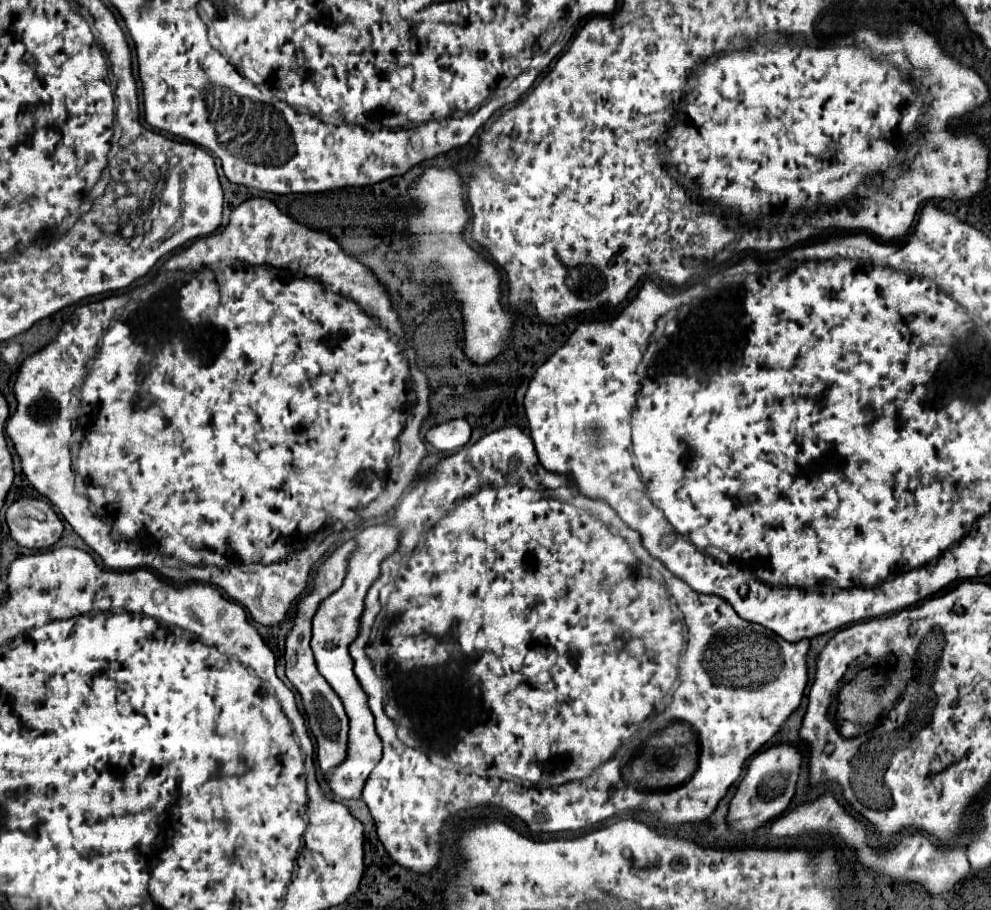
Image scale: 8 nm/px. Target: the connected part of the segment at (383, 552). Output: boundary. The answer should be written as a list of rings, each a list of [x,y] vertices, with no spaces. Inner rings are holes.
[[[378,524],[378,526],[370,526],[366,530],[362,530],[354,542],[356,548],[352,552],[352,556],[348,558],[348,572],[344,576],[342,586],[332,592],[332,596],[328,596],[326,600],[320,602],[314,618],[312,618],[312,652],[314,652],[314,660],[316,666],[320,670],[320,674],[326,678],[326,682],[334,688],[334,692],[340,696],[346,716],[348,716],[348,756],[344,758],[344,764],[338,764],[336,768],[332,768],[332,772],[324,772],[324,780],[330,786],[332,794],[336,796],[336,800],[350,800],[350,798],[360,798],[362,796],[362,788],[364,782],[368,778],[368,774],[372,772],[372,768],[378,764],[380,756],[382,756],[382,744],[380,738],[376,734],[374,728],[374,716],[368,708],[368,698],[364,694],[364,690],[360,688],[354,672],[352,672],[352,658],[348,654],[348,646],[350,642],[356,638],[358,634],[358,626],[360,626],[360,614],[364,610],[364,596],[368,592],[368,588],[372,586],[372,582],[380,576],[380,564],[386,556],[390,556],[396,546],[398,546],[398,536],[400,532],[394,526],[388,524]]]

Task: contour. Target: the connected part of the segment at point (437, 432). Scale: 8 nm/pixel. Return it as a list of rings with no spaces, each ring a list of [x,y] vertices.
[[[454,418],[432,426],[426,432],[426,442],[440,452],[456,452],[470,440],[470,424],[464,418]]]

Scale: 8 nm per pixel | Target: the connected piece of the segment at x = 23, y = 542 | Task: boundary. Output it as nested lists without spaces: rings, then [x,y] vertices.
[[[18,498],[6,510],[10,536],[24,548],[50,548],[62,536],[62,520],[46,500]]]

